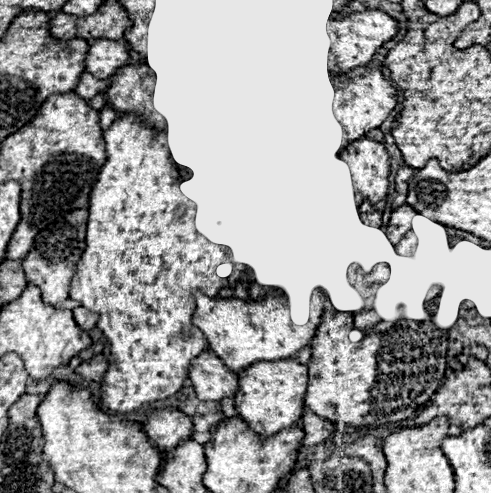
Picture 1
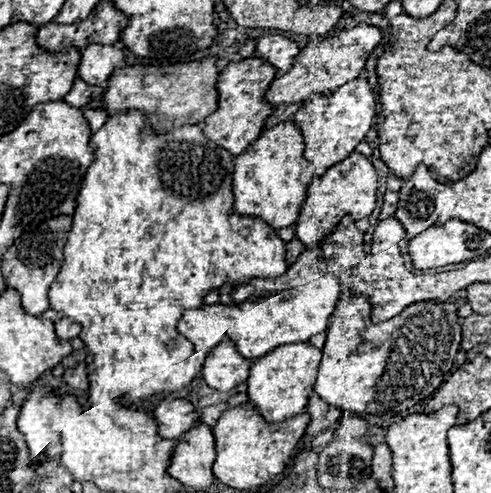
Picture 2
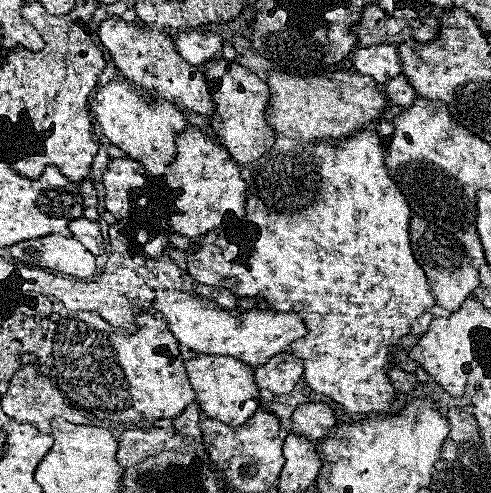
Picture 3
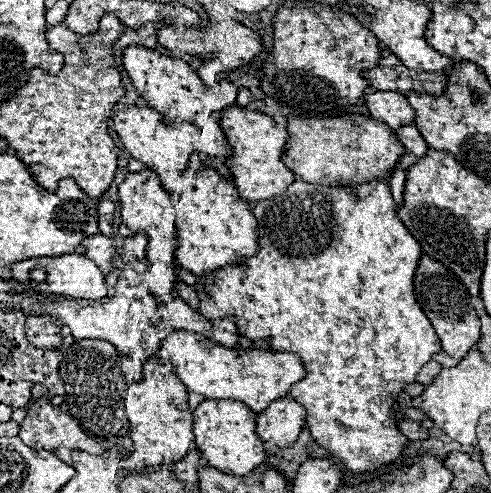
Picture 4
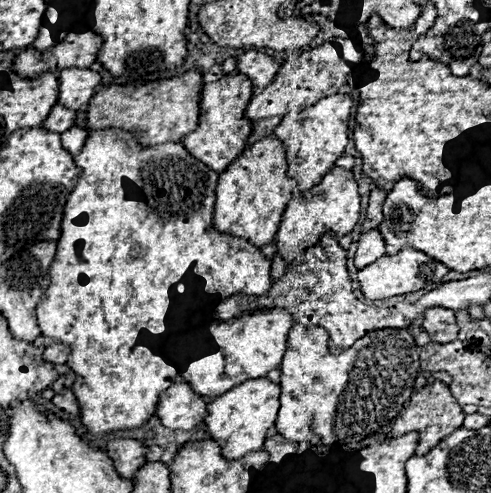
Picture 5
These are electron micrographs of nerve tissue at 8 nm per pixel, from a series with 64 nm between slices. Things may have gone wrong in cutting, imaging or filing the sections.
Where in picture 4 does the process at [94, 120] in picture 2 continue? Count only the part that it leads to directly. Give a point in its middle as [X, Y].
[398, 176]

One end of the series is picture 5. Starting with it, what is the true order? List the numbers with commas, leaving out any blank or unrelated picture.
5, 2, 1, 3, 4

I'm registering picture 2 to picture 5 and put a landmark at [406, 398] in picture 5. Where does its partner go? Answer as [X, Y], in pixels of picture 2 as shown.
[449, 367]

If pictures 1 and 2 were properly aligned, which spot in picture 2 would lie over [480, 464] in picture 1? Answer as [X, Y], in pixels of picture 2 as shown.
[483, 455]

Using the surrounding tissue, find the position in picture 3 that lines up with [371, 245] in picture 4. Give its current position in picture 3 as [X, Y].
[363, 206]

